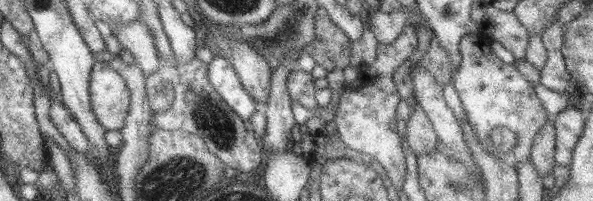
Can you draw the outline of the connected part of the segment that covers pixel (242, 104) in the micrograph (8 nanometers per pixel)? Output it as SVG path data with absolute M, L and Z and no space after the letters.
M215 56L207 68L208 81L220 99L233 110L242 121L249 120L259 105L244 91L229 59Z

